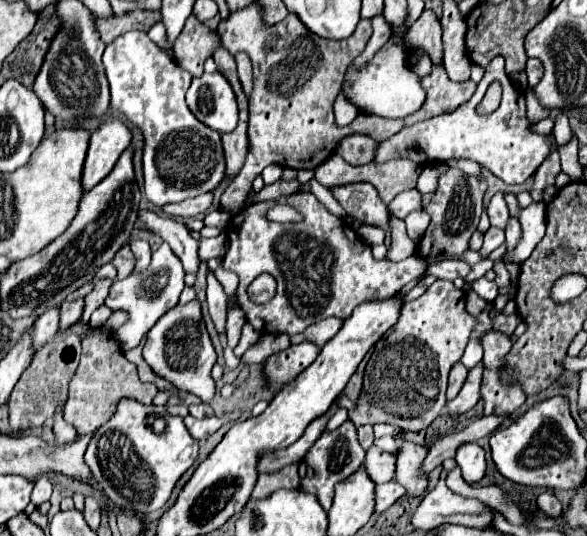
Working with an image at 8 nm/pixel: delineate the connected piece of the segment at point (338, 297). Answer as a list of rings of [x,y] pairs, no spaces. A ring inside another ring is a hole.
[[[295,192],[281,196],[277,202],[255,202],[245,206],[231,218],[227,228],[229,250],[223,260],[223,268],[239,276],[237,300],[243,308],[247,322],[259,334],[283,332],[299,334],[307,326],[325,320],[329,316],[349,318],[351,312],[367,300],[385,300],[395,296],[407,282],[425,274],[425,260],[409,256],[403,262],[375,260],[371,246],[363,244],[359,234],[341,218],[333,216],[315,198],[313,192]],[[275,204],[289,204],[303,214],[301,222],[271,222],[267,210]],[[269,272],[277,280],[277,294],[267,304],[253,304],[247,298],[247,286],[255,276]]]

